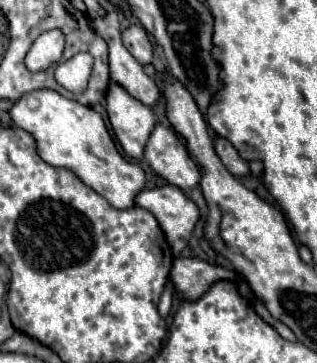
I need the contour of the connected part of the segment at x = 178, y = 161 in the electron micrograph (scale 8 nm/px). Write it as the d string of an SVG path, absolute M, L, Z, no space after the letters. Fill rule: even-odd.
M157 124L145 146L145 160L169 184L181 190L193 190L201 182L199 166L189 156L175 130Z

